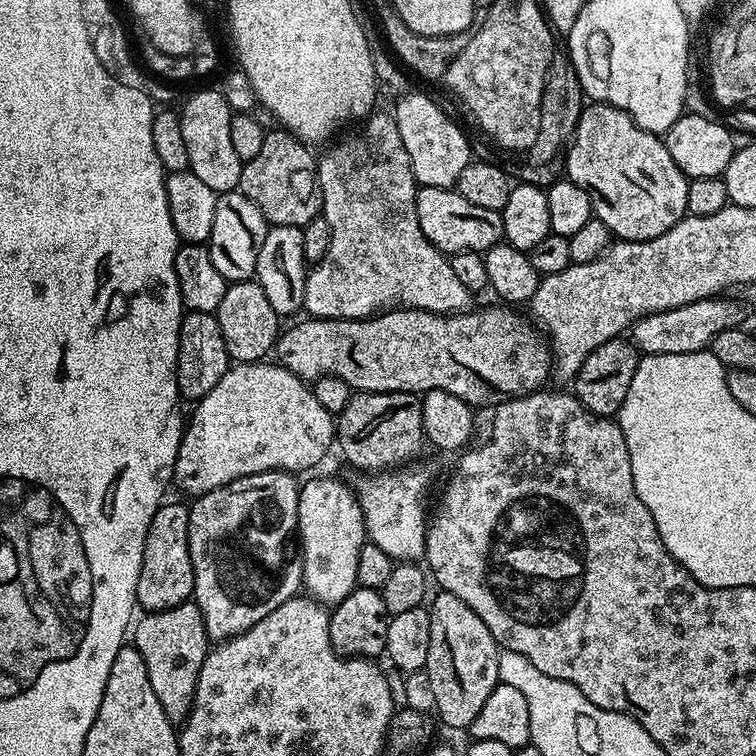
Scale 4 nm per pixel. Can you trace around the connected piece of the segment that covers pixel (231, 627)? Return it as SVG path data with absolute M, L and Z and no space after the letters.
M259 472L258 474L250 474L249 476L238 478L218 490L210 490L206 495L197 496L191 501L188 510L190 514L190 538L188 539L188 545L190 546L190 562L194 566L194 590L192 595L194 603L202 610L202 618L208 631L209 641L219 642L228 640L232 636L237 636L246 630L250 630L250 626L262 622L262 618L266 618L266 614L270 614L270 610L278 610L278 606L282 606L282 602L286 602L290 597L297 595L301 591L304 583L304 561L297 541L293 539L298 532L296 523L298 522L299 497L300 484L293 473Z

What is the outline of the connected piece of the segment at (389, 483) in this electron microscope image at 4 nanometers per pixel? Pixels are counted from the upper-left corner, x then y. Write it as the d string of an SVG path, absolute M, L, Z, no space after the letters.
M404 466L399 470L385 470L383 472L377 472L364 478L364 481L360 485L355 485L354 491L356 493L356 499L360 502L360 509L364 515L364 531L367 539L374 546L381 547L382 550L386 550L386 554L390 554L390 558L394 562L416 562L423 557L424 554L424 536L428 533L428 524L426 521L430 516L430 504L428 508L428 476L424 472L419 472L418 469L412 468L416 466Z

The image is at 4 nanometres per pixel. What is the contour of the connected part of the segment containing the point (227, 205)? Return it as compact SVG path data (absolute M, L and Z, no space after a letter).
M239 190L221 192L217 195L214 206L214 230L210 230L206 247L224 280L235 282L255 277L258 250L262 250L262 242L266 242L269 227L262 210L258 210L258 206L254 206L254 202L250 202L250 198L243 196Z

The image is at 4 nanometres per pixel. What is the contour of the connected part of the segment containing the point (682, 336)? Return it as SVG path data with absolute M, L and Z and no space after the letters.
M724 298L699 300L686 306L678 306L674 310L662 310L658 314L644 316L632 325L630 339L641 353L649 356L705 351L714 337L722 334L722 330L730 330L741 323L739 308L741 305L735 299L734 301L722 299Z

